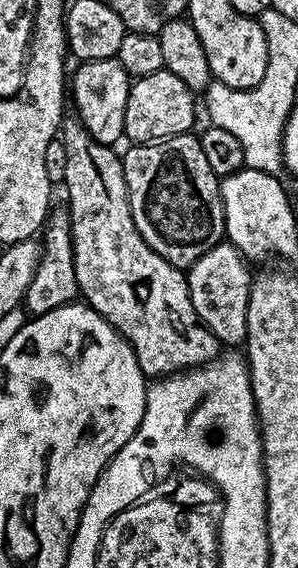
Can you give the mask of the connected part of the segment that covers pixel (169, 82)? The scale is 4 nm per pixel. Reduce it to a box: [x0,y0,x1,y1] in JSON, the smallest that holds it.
[124,68,195,145]

